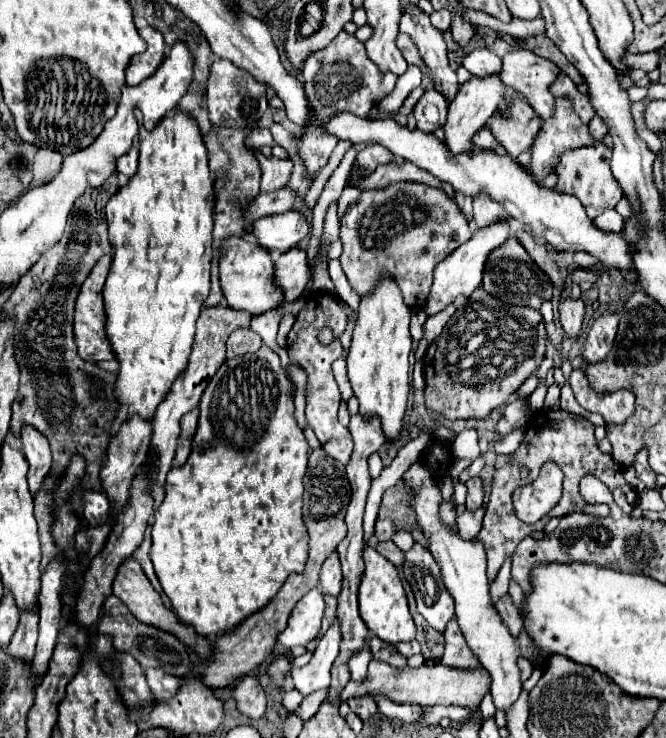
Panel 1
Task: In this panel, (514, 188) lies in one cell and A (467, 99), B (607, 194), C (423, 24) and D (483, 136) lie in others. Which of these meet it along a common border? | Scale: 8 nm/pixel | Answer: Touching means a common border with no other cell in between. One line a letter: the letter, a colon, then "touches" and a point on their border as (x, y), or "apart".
A: touches (453, 153)
B: touches (574, 197)
C: touches (442, 95)
D: touches (485, 150)

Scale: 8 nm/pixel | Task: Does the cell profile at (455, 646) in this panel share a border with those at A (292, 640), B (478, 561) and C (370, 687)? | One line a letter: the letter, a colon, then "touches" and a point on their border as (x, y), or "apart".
A: apart
B: touches (466, 642)
C: touches (457, 667)

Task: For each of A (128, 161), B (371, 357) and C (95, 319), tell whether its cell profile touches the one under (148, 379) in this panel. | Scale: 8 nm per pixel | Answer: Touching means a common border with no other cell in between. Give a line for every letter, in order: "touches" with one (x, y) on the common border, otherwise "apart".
A: touches (137, 164)
B: apart
C: touches (104, 309)

